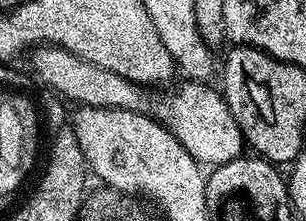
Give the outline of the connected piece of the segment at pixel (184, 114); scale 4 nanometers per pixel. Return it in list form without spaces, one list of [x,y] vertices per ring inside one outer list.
[[[181,81],[178,87],[170,86],[157,99],[155,118],[172,133],[177,140],[202,165],[230,163],[232,159],[242,158],[241,147],[246,146],[231,109],[225,103],[224,94],[205,81]]]

